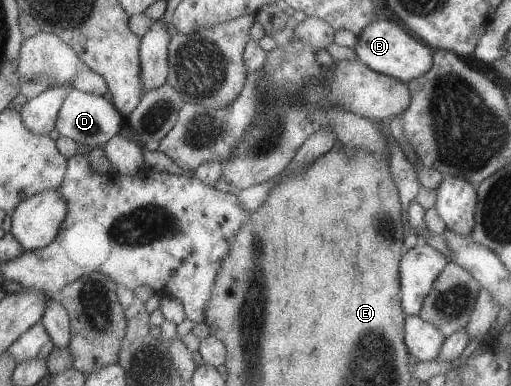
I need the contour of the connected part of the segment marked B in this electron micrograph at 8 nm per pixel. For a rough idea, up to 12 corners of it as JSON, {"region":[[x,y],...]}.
{"region":[[385,18],[356,36],[356,58],[405,84],[432,52]]}

